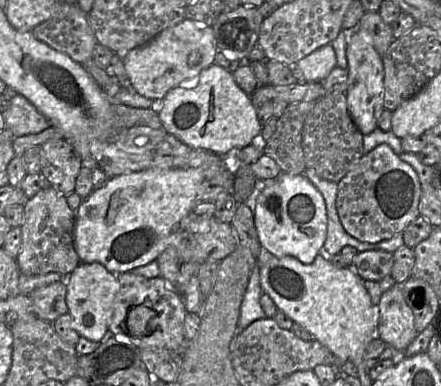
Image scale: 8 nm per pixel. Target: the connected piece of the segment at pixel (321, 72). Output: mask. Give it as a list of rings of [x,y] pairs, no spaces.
[[[330,43],[299,60],[291,70],[295,70],[298,81],[321,82],[336,66],[336,54]]]

